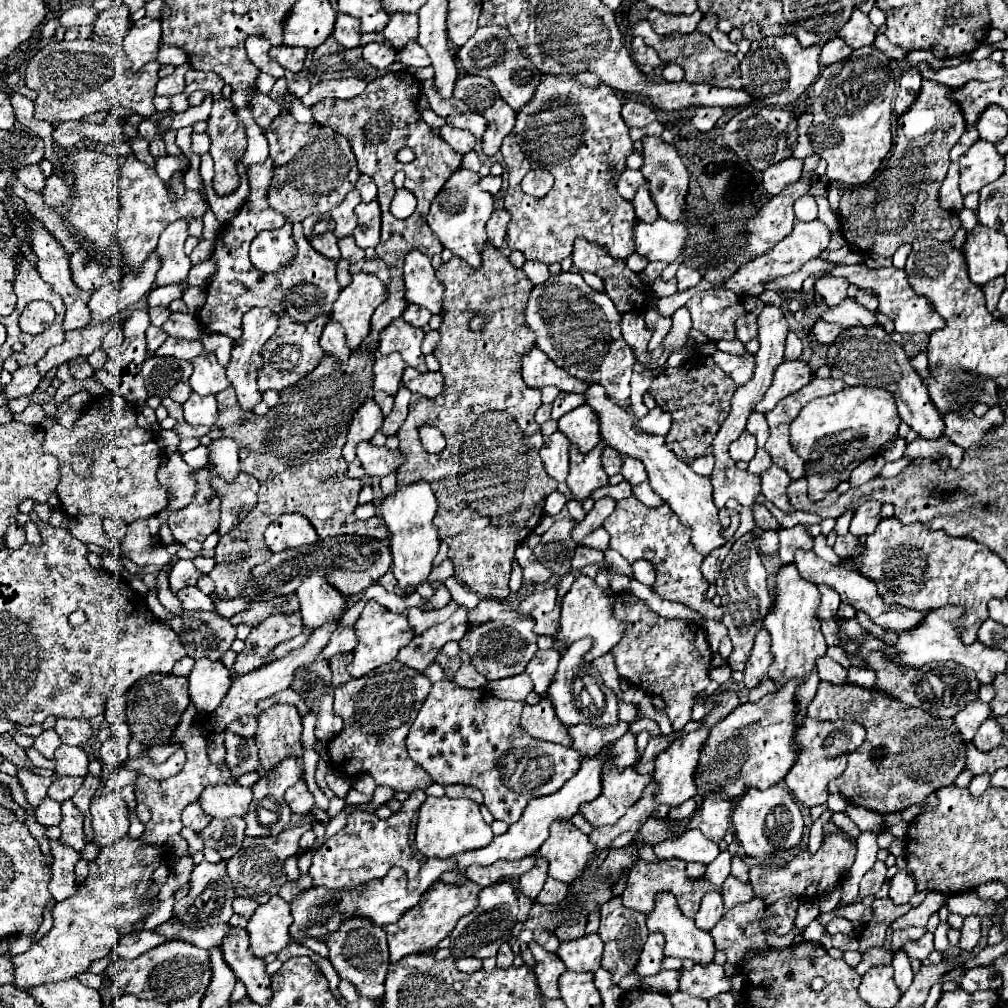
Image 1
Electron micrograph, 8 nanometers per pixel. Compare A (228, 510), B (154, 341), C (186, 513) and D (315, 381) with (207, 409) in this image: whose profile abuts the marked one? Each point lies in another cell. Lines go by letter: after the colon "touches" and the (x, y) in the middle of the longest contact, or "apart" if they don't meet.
A: apart
B: apart
C: apart
D: touches (216, 411)

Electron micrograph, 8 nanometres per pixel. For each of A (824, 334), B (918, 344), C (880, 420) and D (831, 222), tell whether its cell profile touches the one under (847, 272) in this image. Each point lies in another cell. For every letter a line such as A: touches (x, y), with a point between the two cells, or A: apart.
A: apart
B: touches (921, 332)
C: apart
D: apart

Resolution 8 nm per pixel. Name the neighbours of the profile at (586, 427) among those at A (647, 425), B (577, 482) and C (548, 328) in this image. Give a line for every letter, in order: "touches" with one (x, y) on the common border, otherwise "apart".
A: apart
B: touches (582, 451)
C: apart

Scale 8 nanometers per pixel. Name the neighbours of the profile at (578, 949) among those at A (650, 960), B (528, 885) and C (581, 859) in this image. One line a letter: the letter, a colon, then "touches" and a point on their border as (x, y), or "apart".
A: apart
B: apart
C: apart

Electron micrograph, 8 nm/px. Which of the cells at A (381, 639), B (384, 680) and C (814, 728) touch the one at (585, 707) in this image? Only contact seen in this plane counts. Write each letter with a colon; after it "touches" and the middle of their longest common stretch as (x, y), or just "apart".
A: apart
B: apart
C: apart

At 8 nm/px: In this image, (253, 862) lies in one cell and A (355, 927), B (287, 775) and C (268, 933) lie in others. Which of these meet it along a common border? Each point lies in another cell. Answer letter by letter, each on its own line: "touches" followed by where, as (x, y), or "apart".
A: apart
B: touches (268, 835)
C: touches (268, 900)

